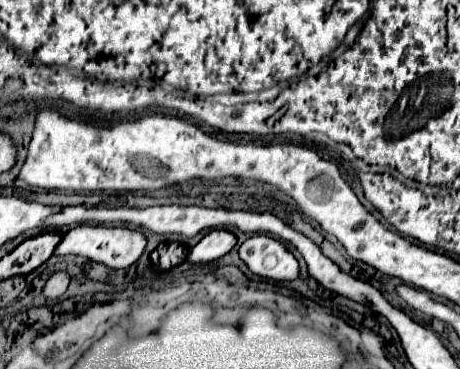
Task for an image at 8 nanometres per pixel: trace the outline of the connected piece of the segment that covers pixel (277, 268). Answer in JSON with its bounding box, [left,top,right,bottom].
[239,234,299,280]

